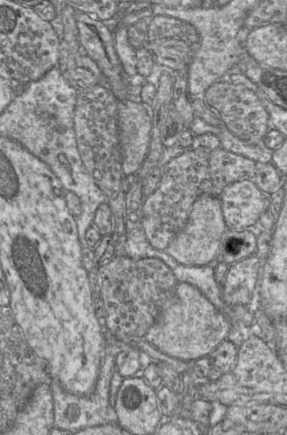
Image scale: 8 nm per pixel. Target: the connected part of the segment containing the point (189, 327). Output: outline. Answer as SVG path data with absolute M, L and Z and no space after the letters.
M178 282L172 296L164 305L144 339L160 352L180 360L194 362L210 353L225 339L230 321L219 312L195 286Z

